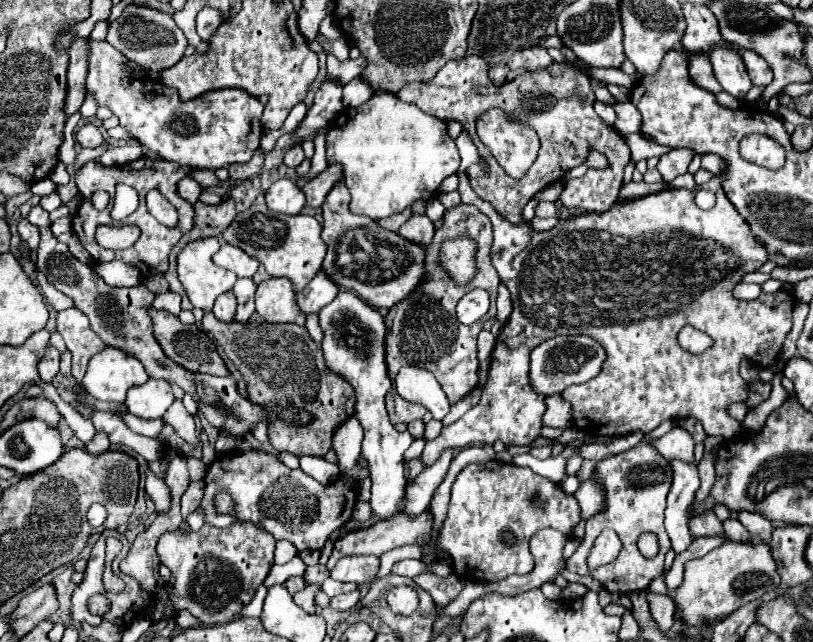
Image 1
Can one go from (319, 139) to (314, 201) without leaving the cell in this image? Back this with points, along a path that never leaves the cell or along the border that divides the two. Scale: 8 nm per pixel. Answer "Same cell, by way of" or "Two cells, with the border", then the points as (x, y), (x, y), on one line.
Two cells, with the border (301, 188), (307, 181), (310, 181), (312, 178), (314, 178), (314, 176), (317, 176), (318, 172), (325, 170), (327, 168), (328, 162)

